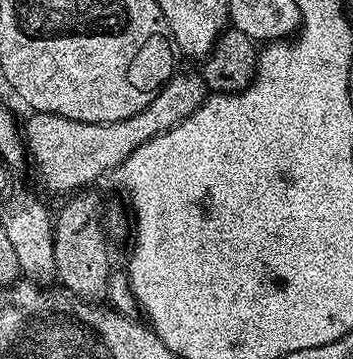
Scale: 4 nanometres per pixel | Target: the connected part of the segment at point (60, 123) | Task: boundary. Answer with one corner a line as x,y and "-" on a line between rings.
179,70
152,97
152,101
132,117
116,122
80,122
59,114
33,112
22,132
27,154
34,161
43,183
56,193
72,193
96,180
108,171
113,172
144,143
184,121
200,109
207,99
206,82
197,70

